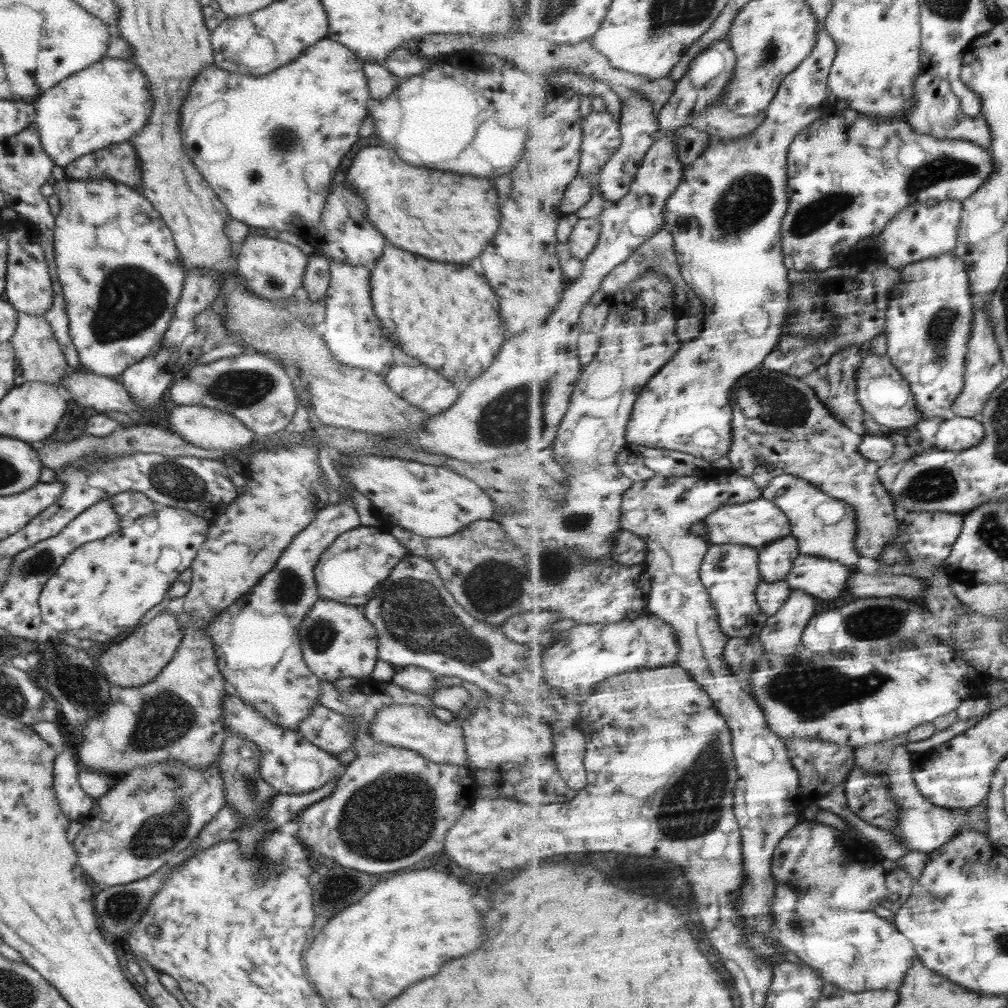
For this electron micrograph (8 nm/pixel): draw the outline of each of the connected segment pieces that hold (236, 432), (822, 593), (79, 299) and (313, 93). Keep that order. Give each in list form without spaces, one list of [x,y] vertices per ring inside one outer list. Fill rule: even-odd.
[[[198,405],[176,406],[163,418],[162,425],[179,434],[186,442],[212,450],[239,450],[243,446],[249,446],[256,435],[253,430],[225,411]]]
[[[803,554],[787,581],[793,588],[803,588],[826,602],[836,602],[846,595],[851,574],[844,562]]]
[[[64,178],[56,181],[56,184],[53,186],[53,190],[54,196],[58,198],[61,208],[60,212],[55,216],[53,238],[54,256],[57,266],[57,275],[63,288],[63,297],[65,300],[66,314],[69,318],[69,333],[72,345],[74,345],[78,351],[79,361],[82,366],[86,367],[89,372],[107,377],[118,376],[118,374],[122,374],[135,362],[142,360],[145,356],[148,356],[161,348],[164,334],[168,330],[177,302],[182,294],[188,271],[181,262],[180,253],[176,250],[177,246],[175,245],[173,234],[168,228],[168,225],[160,220],[160,214],[156,212],[156,209],[150,206],[148,199],[142,196],[139,191],[136,191],[128,185],[120,182],[92,178],[88,178],[86,180],[72,180]],[[102,226],[108,226],[108,230],[104,232],[104,230],[102,230]]]
[[[326,36],[294,61],[262,77],[236,75],[214,63],[200,71],[181,107],[180,134],[184,150],[231,218],[246,224],[252,231],[274,228],[312,237],[319,227],[325,201],[318,190],[310,190],[308,182],[298,186],[296,178],[310,174],[308,164],[316,164],[316,160],[328,164],[334,172],[342,156],[360,138],[358,134],[372,100],[364,63],[347,46]]]

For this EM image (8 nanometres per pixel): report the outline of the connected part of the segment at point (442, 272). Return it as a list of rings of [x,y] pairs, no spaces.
[[[386,246],[381,257],[377,260],[374,268],[371,270],[369,278],[371,288],[371,299],[373,302],[373,309],[378,319],[382,321],[385,332],[398,341],[401,350],[408,356],[412,356],[415,360],[419,360],[422,365],[439,372],[444,378],[447,378],[452,383],[456,384],[457,378],[476,378],[480,376],[493,362],[496,355],[500,353],[500,347],[504,343],[505,332],[504,328],[500,326],[500,308],[498,308],[498,296],[492,292],[492,288],[486,284],[486,278],[478,272],[474,272],[468,266],[460,266],[460,264],[440,264],[440,262],[432,262],[426,260],[422,256],[412,256],[410,252],[404,252],[402,248],[394,248],[394,246]]]

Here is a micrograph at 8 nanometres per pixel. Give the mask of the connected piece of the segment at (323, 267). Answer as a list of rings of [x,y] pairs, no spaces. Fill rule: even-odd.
[[[315,252],[310,256],[302,284],[311,302],[317,302],[325,296],[331,279],[329,266],[329,259],[323,254]]]

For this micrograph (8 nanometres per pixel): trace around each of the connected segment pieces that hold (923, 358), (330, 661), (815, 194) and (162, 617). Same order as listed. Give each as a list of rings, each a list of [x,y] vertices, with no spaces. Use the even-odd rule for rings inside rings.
[[[952,252],[910,264],[901,273],[902,278],[895,288],[887,316],[888,354],[903,376],[911,382],[917,403],[925,416],[923,420],[935,417],[946,420],[951,417],[956,399],[963,394],[966,384],[967,356],[975,322],[975,304],[967,262]]]
[[[321,596],[302,619],[298,634],[304,662],[321,682],[352,678],[361,683],[371,678],[379,659],[379,640],[361,609]]]
[[[857,110],[832,111],[822,119],[818,119],[815,124],[804,130],[792,145],[789,156],[789,176],[791,177],[792,206],[790,212],[786,215],[783,222],[783,249],[785,252],[785,263],[787,267],[798,272],[810,272],[819,270],[828,270],[832,266],[837,266],[842,261],[842,255],[850,251],[861,240],[868,237],[879,238],[886,230],[890,221],[903,213],[904,210],[914,206],[914,204],[926,204],[928,200],[936,199],[939,202],[944,200],[958,200],[966,204],[990,179],[996,172],[995,155],[992,150],[985,146],[980,146],[972,141],[966,140],[948,140],[942,141],[932,135],[918,133],[912,124],[906,118],[889,118],[880,120],[867,114],[862,114]]]
[[[160,612],[148,624],[143,624],[122,641],[116,641],[104,648],[100,656],[100,666],[110,685],[122,688],[142,687],[158,676],[159,672],[172,660],[183,640],[179,618],[170,612]]]

